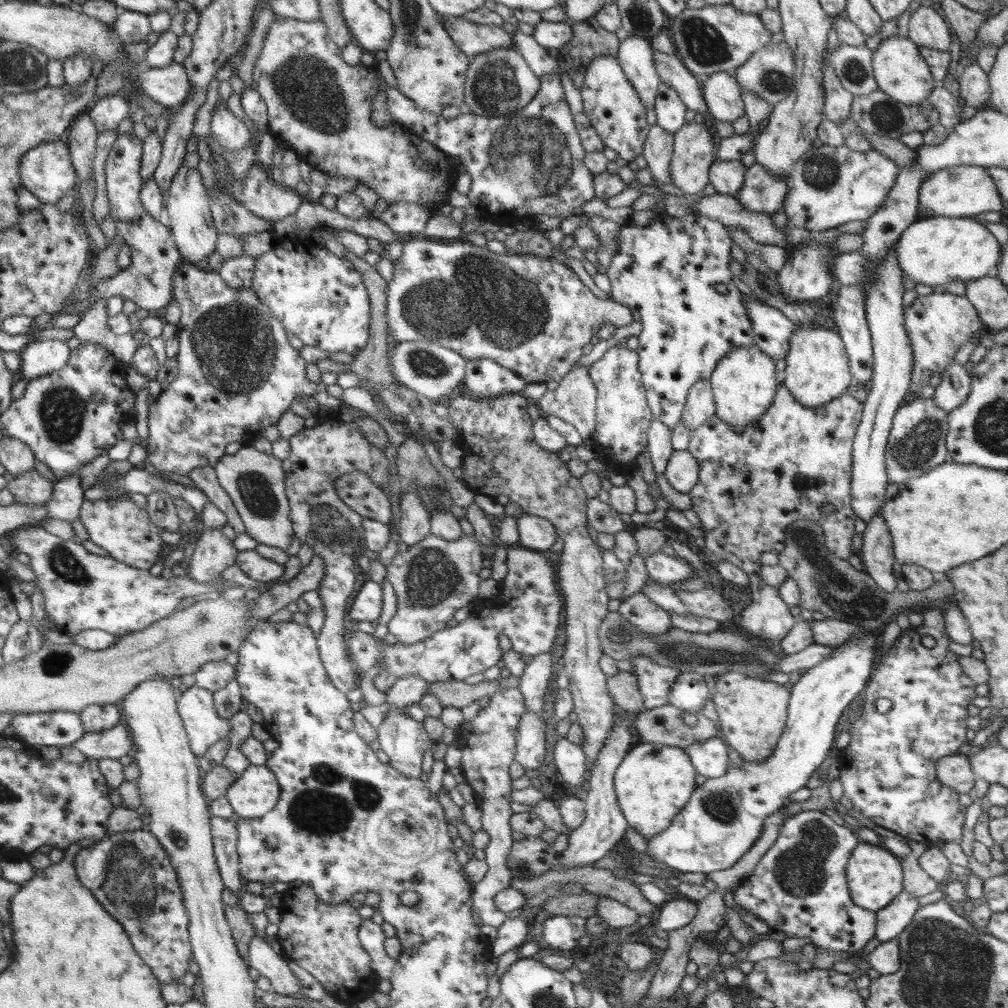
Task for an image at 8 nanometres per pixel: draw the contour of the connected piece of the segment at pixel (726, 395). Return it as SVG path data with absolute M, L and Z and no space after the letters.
M756 345L741 346L726 353L711 374L710 381L715 415L738 432L750 422L756 422L768 410L780 384L776 381L775 361Z

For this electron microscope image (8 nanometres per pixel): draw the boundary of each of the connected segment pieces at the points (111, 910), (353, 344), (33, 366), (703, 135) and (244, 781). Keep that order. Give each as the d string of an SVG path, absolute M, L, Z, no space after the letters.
M118 831L104 835L100 841L82 848L74 858L77 877L98 898L104 910L115 918L128 933L138 956L152 969L160 984L181 980L190 966L193 954L189 939L189 916L183 903L183 892L177 872L162 844L149 831Z
M277 235L274 248L256 258L250 288L306 346L356 356L369 341L370 303L362 277L344 258L297 235Z
M39 338L19 353L20 370L25 379L33 379L62 370L71 364L72 351L67 341Z
M697 119L684 125L674 135L673 156L670 162L671 182L680 187L684 194L696 194L702 192L704 186L709 183L710 166L714 164L717 146L712 141L712 136L704 121Z
M251 764L232 783L225 797L238 816L258 819L276 806L280 793L272 771L265 765Z

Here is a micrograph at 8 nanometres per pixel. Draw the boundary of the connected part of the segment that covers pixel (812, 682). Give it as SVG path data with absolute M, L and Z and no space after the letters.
M866 634L862 638L856 638L856 640L850 640L846 644L834 647L834 651L822 659L822 662L809 668L789 690L787 723L772 756L769 756L764 762L743 760L740 767L734 767L731 763L724 776L707 778L702 785L697 785L690 800L674 817L672 824L660 834L654 835L652 840L647 840L648 855L680 872L709 874L734 866L734 863L738 862L738 859L746 854L754 842L760 838L764 819L787 804L788 796L792 792L806 787L812 772L819 768L827 758L828 752L833 748L834 738L836 738L834 732L836 732L838 720L846 707L853 700L862 696L874 671L876 663L873 660L876 646L880 646L880 638Z

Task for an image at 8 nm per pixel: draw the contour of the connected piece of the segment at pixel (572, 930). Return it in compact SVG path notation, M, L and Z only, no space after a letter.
M552 915L543 924L543 939L548 948L561 952L569 951L578 945L582 936L587 934L587 919L582 917Z

